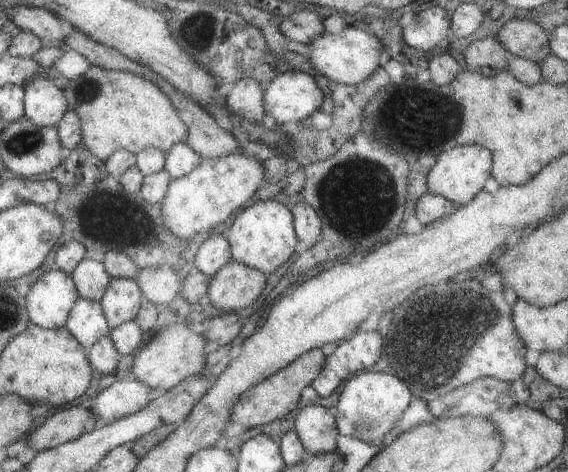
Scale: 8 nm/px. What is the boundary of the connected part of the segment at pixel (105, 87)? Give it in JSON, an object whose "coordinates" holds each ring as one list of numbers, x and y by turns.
{"coordinates":[[90,66,73,82,69,80,61,92,67,100,67,111,73,110,81,120,80,143,100,161,119,149,135,154,153,147,166,153,171,146,185,140,185,124,179,120,171,100,151,80,131,72]]}

